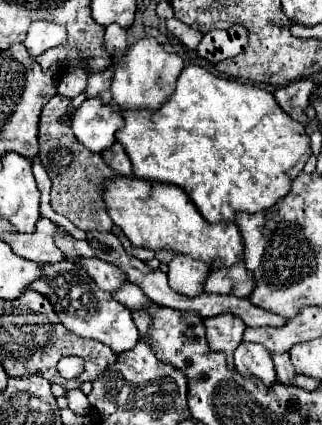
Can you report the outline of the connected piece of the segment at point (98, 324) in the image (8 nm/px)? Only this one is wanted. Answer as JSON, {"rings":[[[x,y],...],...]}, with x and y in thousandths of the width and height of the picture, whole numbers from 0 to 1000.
{"rings":[[[196,612],[196,616],[165,616],[165,621],[127,621],[134,654],[109,659],[90,678],[134,692],[146,706],[158,701],[158,715],[196,758],[208,776],[252,795],[289,795],[320,809],[332,809],[351,828],[388,828],[407,824],[425,800],[432,800],[432,776],[413,762],[401,725],[351,706],[345,692],[326,692],[283,654],[270,640],[252,640],[227,616]]]}

